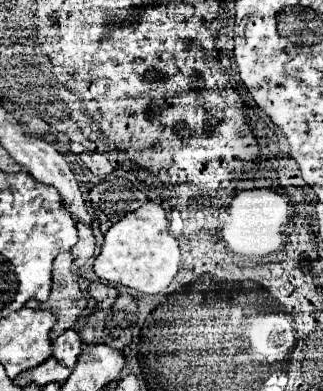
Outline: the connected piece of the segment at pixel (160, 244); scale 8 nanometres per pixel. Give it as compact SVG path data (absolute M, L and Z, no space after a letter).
M145 202L141 208L125 214L111 226L105 234L101 254L95 258L93 270L101 280L139 290L143 294L159 294L175 278L179 260L179 242L169 234L165 210L157 202Z

